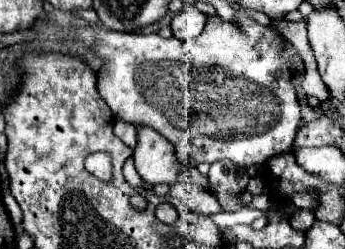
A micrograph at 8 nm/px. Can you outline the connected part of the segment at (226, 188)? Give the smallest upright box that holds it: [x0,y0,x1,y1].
[208,161,270,211]

